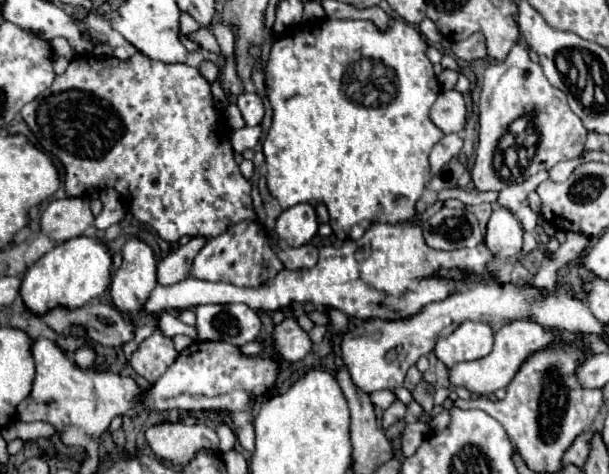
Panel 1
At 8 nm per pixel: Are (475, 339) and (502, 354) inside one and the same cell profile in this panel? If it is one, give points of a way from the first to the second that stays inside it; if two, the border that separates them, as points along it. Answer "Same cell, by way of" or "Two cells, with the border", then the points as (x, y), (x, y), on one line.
Two cells, with the border (448, 369), (450, 369), (454, 364), (457, 364), (458, 362), (479, 360), (480, 358), (483, 358), (484, 356), (490, 354), (494, 347), (495, 330)

